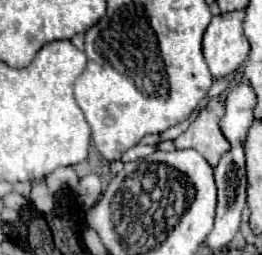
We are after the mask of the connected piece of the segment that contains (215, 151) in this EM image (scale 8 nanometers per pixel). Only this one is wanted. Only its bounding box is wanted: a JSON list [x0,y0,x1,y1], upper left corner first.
[174,98,230,168]

